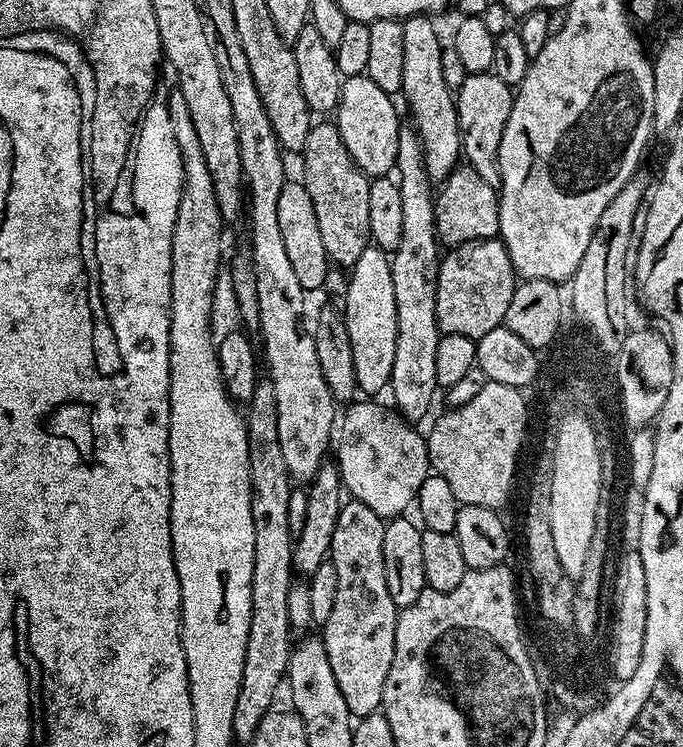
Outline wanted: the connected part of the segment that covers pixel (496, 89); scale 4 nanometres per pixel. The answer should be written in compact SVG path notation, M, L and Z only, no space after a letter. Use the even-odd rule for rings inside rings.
M470 72L466 82L456 92L456 113L462 126L464 139L464 158L467 167L473 168L475 179L487 184L499 185L498 162L496 151L498 140L502 138L502 126L506 126L508 105L510 103L509 89L493 72Z

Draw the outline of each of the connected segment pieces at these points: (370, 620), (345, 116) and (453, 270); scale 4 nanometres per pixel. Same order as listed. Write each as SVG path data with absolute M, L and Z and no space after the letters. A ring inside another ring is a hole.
M353 499L344 513L339 513L334 524L334 539L330 544L330 563L336 567L338 590L334 606L326 622L319 629L318 637L326 648L327 661L330 662L335 681L342 692L343 701L349 714L355 718L373 711L382 686L382 676L390 658L394 654L394 634L396 633L396 614L398 605L394 594L390 594L390 578L386 570L386 534L388 524L384 517L365 502Z
M363 75L345 76L336 85L336 97L330 115L330 127L338 142L342 142L342 150L350 166L354 166L354 170L358 170L358 174L370 186L385 183L394 166L402 158L402 124L398 119L393 97L382 94L382 90L378 90L378 86L374 86L374 82L370 82Z
M456 242L452 248L443 249L439 257L440 265L436 275L436 289L434 290L434 322L436 332L441 338L466 338L477 341L488 330L499 325L508 309L510 295L510 279L507 262L500 245L495 242L472 243Z

